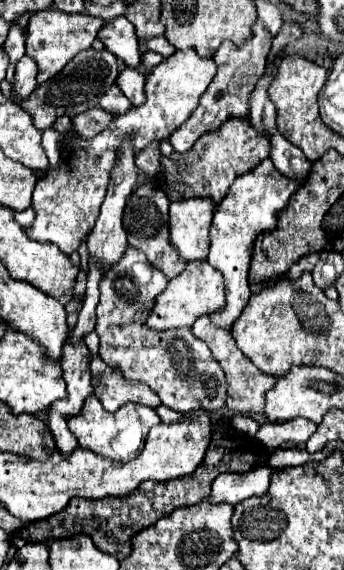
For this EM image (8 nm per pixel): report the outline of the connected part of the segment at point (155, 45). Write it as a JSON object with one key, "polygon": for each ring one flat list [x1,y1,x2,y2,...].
{"polygon":[[156,36,156,38,152,38,152,40,146,40,145,44,149,50,162,54,164,58,168,58,172,52,176,52,176,48,170,46,164,36]]}

